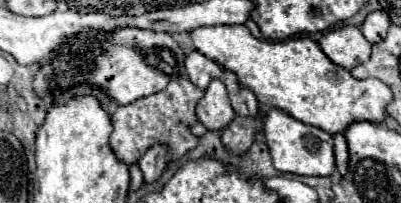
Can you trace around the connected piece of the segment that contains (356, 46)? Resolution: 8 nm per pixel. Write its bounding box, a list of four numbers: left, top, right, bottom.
[319,26,371,70]

